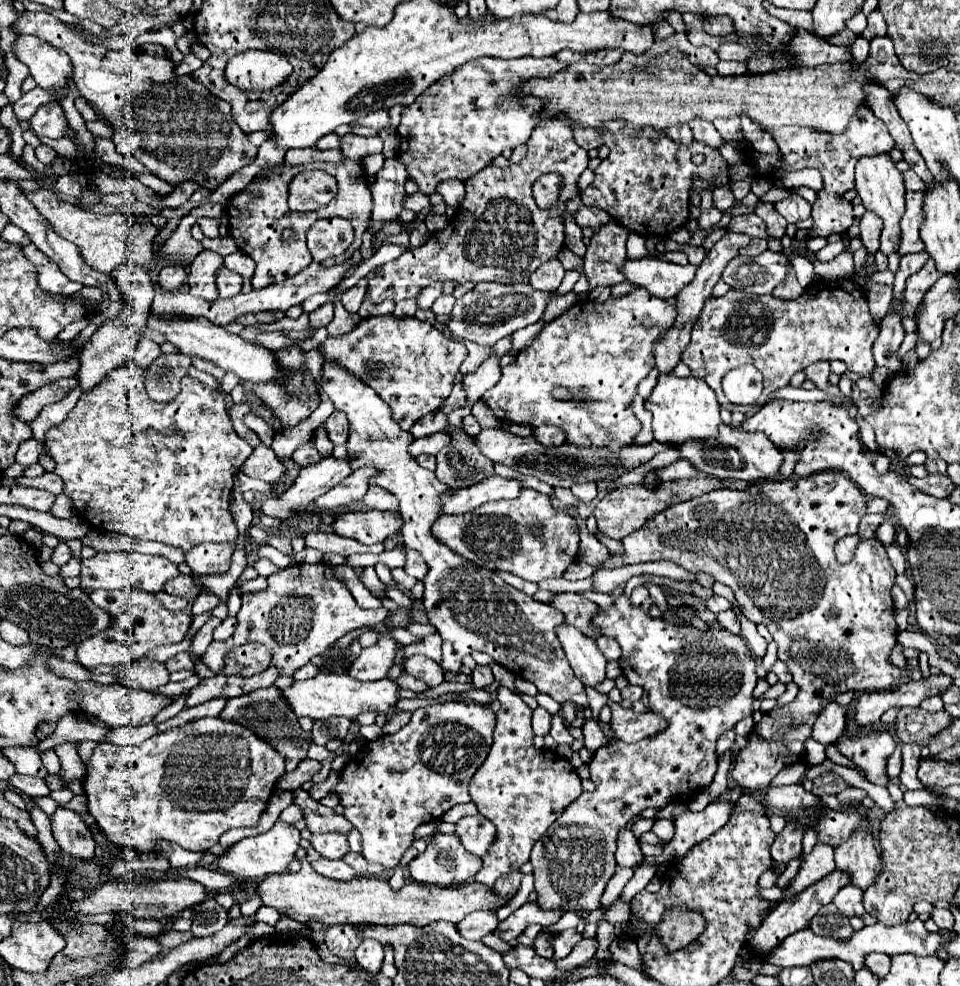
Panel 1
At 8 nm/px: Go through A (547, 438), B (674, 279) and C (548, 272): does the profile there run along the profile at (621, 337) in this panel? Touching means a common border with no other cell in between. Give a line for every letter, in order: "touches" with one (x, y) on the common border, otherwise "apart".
A: touches (553, 426)
B: touches (652, 293)
C: apart

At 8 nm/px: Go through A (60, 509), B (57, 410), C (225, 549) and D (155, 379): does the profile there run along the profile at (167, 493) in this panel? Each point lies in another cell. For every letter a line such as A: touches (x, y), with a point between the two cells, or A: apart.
A: touches (70, 500)
B: touches (66, 416)
C: touches (209, 541)
D: touches (156, 401)

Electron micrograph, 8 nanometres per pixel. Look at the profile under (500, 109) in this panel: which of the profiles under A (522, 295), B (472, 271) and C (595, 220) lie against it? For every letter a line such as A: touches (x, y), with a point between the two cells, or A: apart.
A: apart
B: touches (477, 172)
C: apart

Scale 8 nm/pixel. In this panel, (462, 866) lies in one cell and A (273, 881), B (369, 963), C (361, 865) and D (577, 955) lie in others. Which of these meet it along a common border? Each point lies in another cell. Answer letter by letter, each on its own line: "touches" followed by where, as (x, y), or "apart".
A: touches (440, 885)
B: apart
C: apart
D: apart

